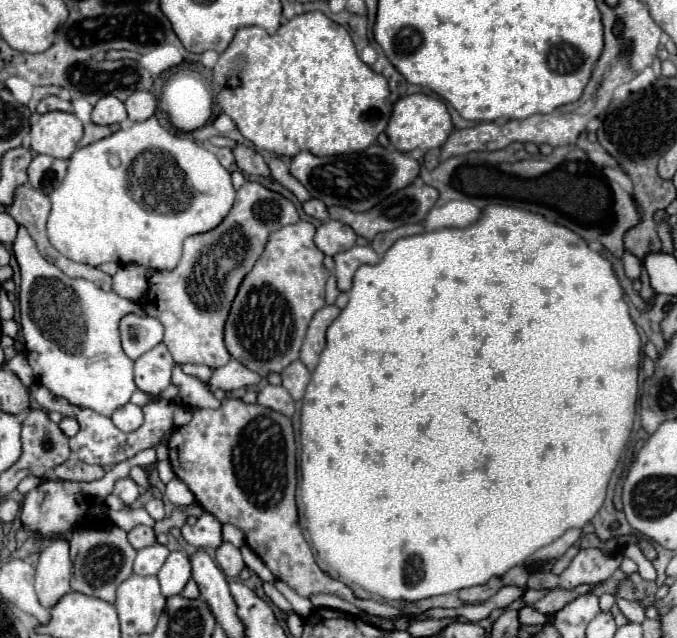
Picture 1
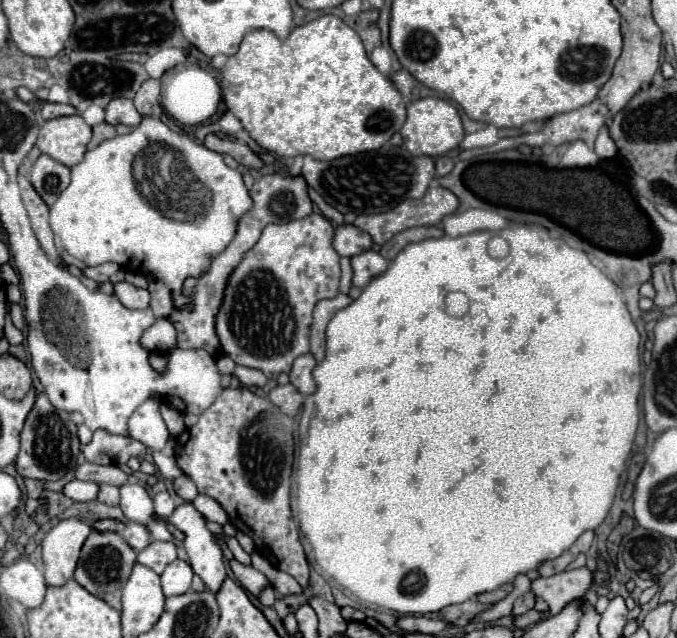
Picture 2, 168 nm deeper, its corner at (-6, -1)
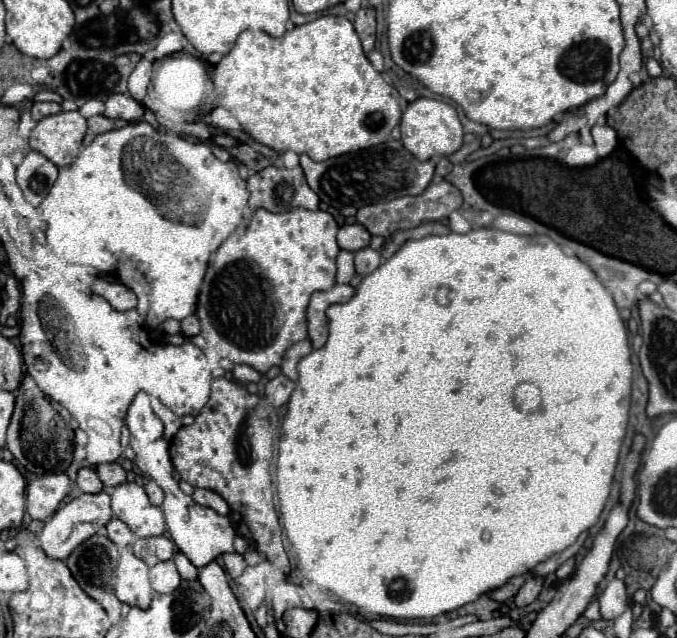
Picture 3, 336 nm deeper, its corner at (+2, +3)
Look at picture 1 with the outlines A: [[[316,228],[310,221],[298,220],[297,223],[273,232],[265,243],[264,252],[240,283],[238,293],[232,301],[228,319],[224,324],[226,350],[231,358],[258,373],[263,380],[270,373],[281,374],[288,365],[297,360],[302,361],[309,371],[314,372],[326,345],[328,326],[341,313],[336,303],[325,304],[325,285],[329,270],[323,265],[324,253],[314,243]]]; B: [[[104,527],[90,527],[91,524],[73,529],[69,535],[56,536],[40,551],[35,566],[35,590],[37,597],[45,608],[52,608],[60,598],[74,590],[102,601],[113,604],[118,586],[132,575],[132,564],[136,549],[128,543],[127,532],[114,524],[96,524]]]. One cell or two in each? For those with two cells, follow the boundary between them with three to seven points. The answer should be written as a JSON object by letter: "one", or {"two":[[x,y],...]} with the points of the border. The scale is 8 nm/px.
{"A":{"two":[[324,303],[307,324],[307,329],[300,345],[299,359]]},"B":{"two":[[67,536],[68,554],[72,564],[72,575],[69,581],[71,589]]}}

